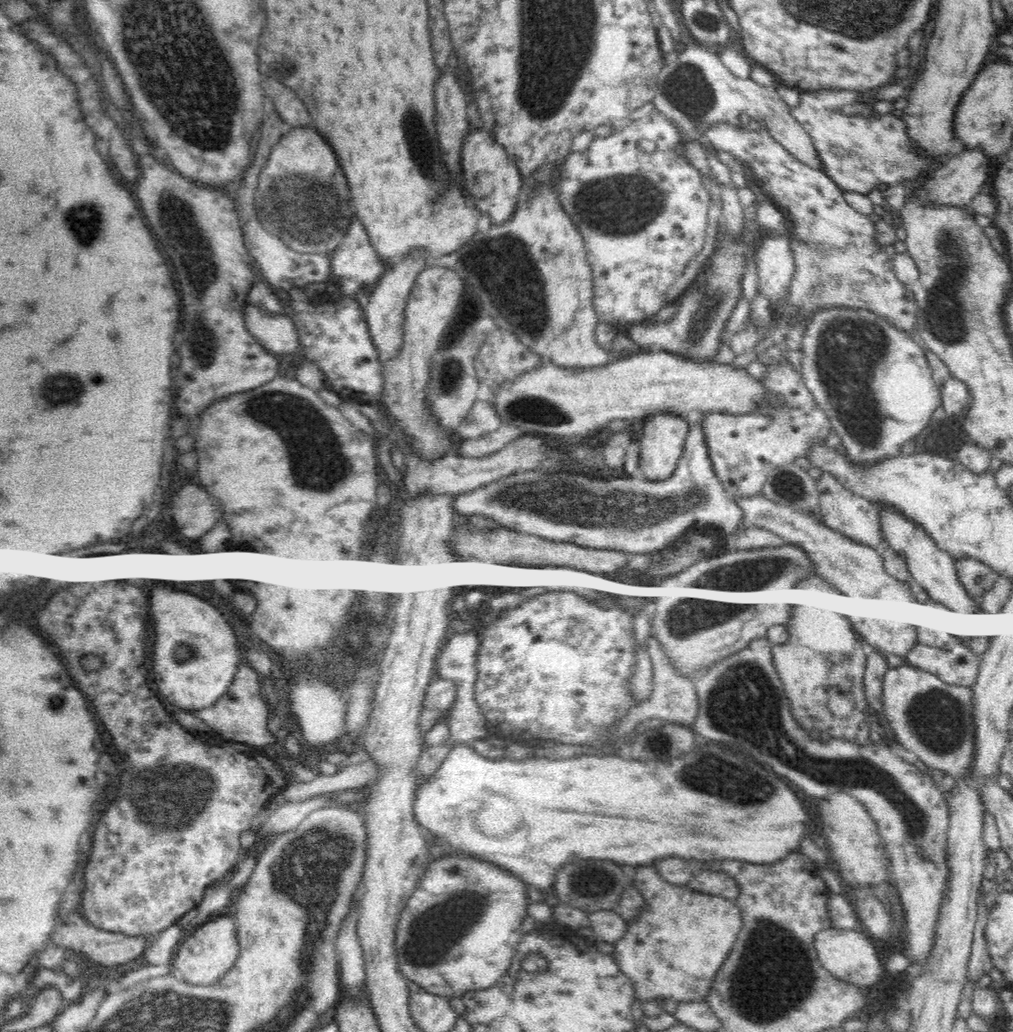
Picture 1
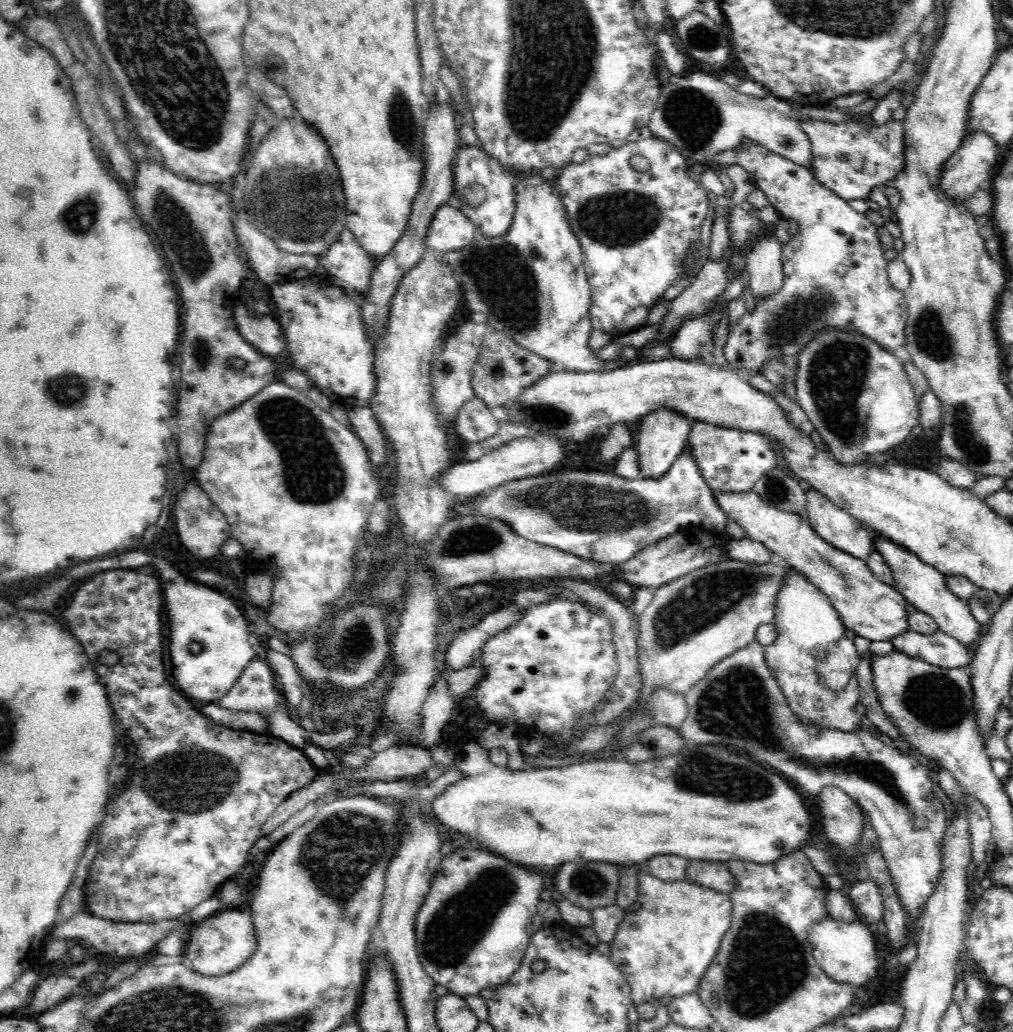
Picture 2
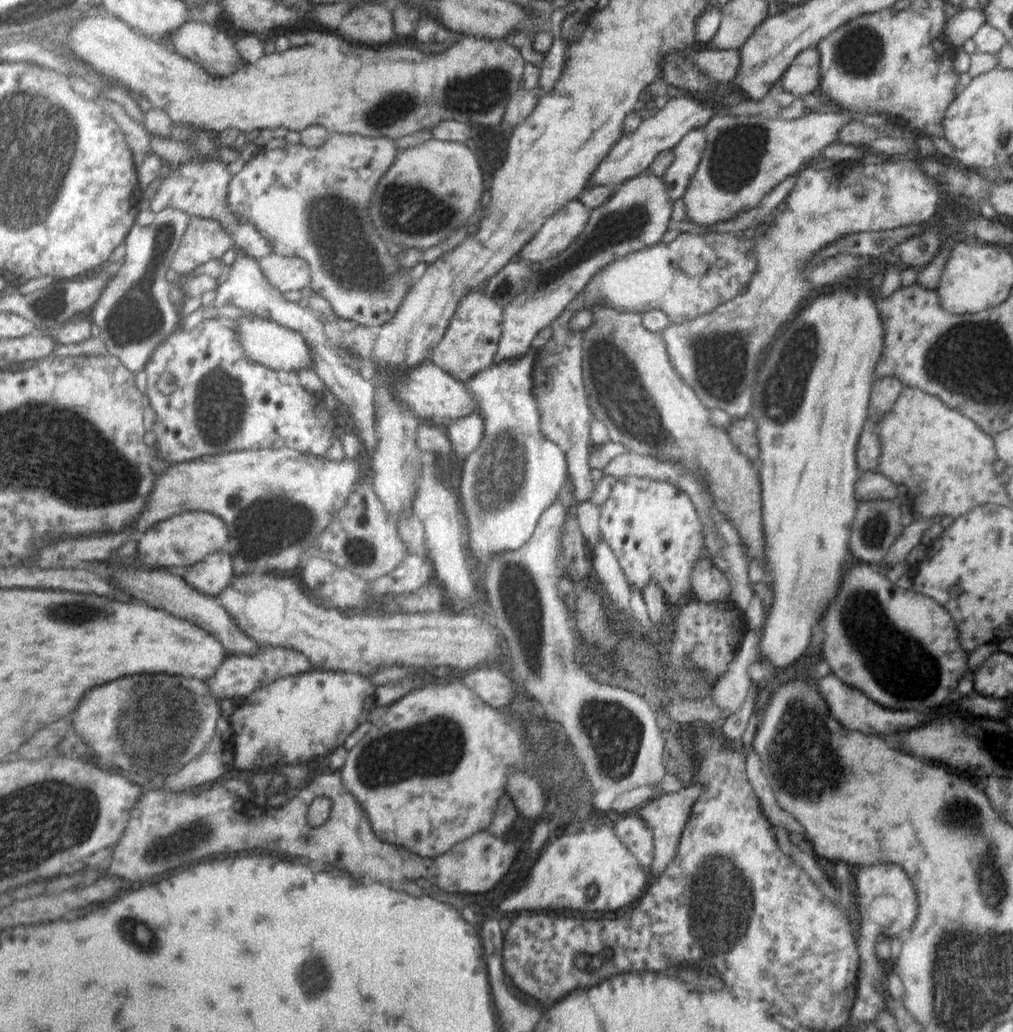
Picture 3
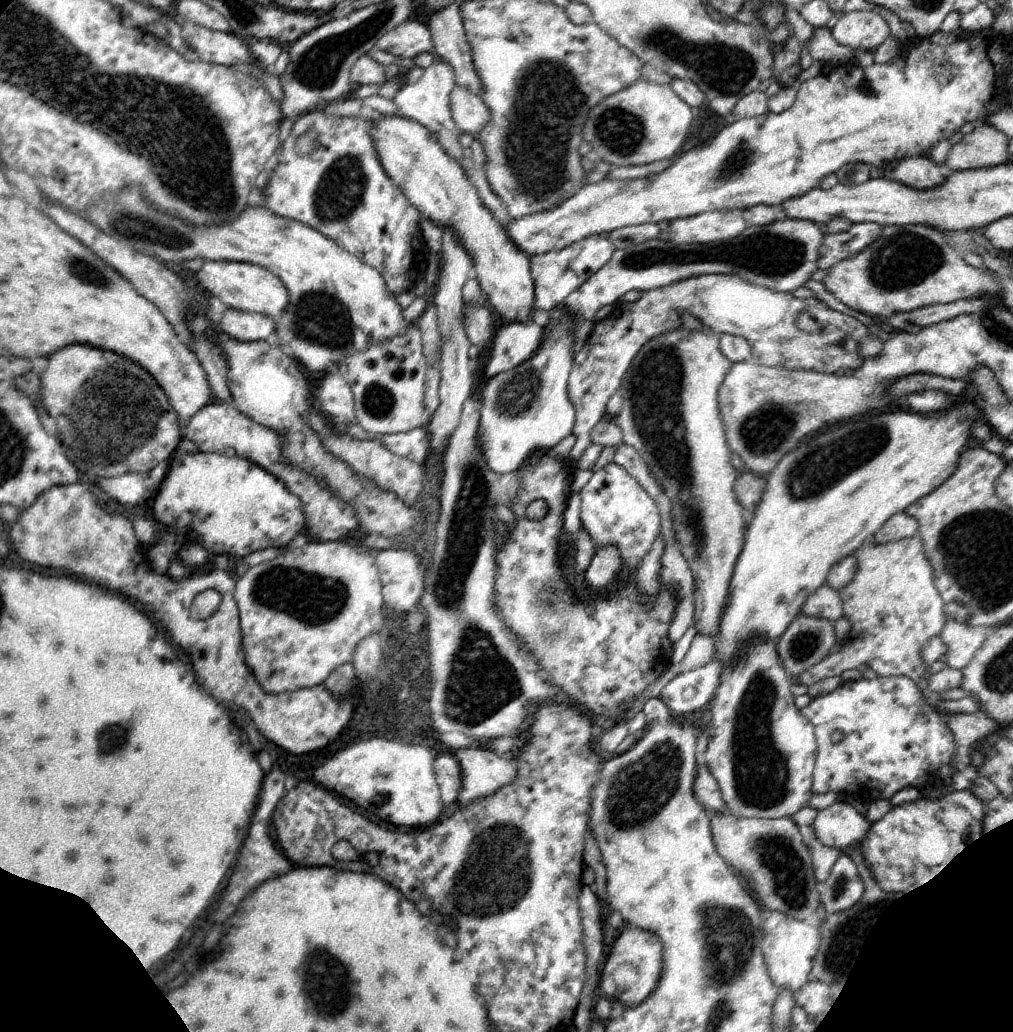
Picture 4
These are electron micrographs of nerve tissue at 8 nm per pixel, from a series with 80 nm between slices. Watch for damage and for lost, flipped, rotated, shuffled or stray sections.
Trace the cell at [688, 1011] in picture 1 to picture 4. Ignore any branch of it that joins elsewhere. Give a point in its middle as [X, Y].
[964, 643]

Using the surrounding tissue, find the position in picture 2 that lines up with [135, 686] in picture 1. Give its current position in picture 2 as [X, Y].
[154, 679]

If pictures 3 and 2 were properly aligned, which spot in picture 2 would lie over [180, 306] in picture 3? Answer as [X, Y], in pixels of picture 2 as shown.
[713, 164]

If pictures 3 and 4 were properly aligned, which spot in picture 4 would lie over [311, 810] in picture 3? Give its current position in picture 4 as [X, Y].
[197, 593]

